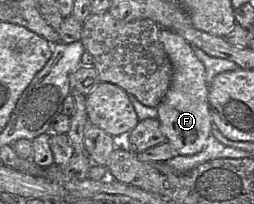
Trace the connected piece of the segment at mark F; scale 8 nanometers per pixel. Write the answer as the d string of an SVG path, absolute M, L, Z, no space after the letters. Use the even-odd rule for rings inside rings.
M161 28L159 39L171 61L173 74L168 91L157 106L157 118L166 141L177 155L195 155L204 149L213 126L205 67L195 55L193 46L177 32Z

